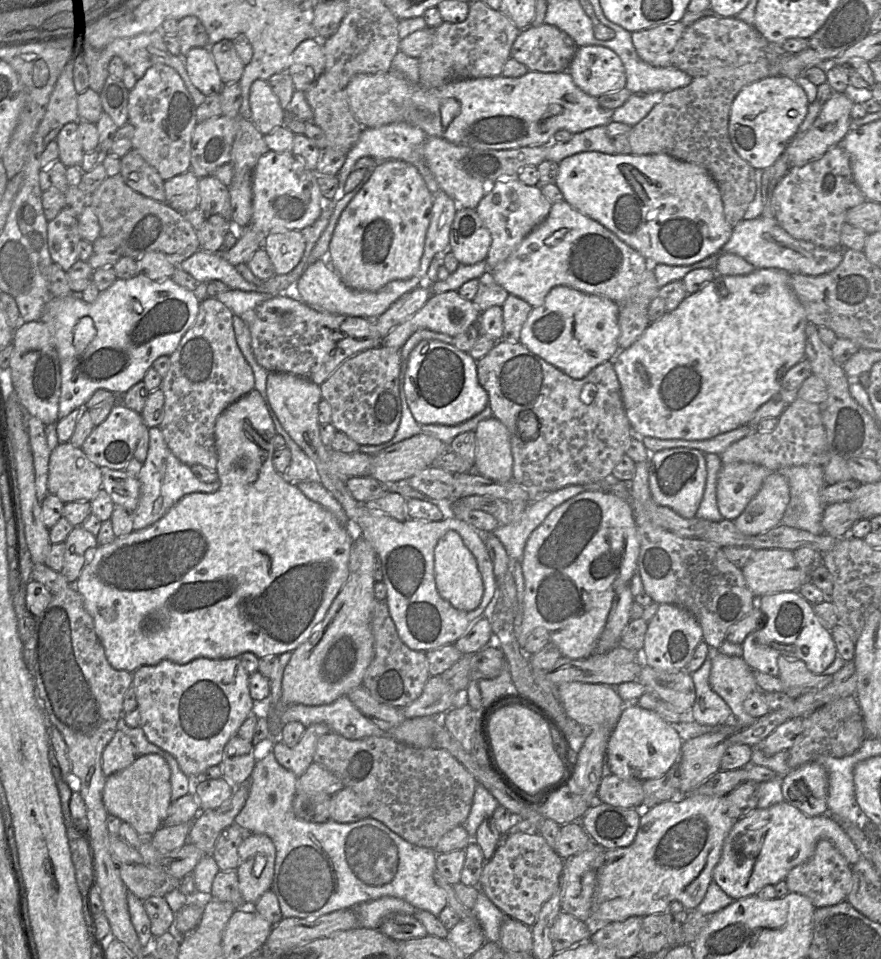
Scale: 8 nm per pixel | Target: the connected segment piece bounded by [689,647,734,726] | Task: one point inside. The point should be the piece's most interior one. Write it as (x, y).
(709, 708)

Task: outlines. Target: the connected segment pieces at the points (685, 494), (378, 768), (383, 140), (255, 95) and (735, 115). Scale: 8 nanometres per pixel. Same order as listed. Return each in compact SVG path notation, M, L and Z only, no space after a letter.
M679 447L650 454L649 487L653 500L684 518L696 517L707 479L706 458L697 449Z
M329 732L319 738L313 762L337 775L345 787L351 788L369 811L370 817L384 823L409 843L433 849L448 831L465 822L477 784L473 775L447 750L412 747L387 734L349 740Z
M403 122L391 123L375 128L363 128L359 140L352 149L349 150L346 161L337 174L339 186L332 200L337 202L343 197L343 189L346 181L351 172L355 170L356 162L363 157L372 157L377 163L392 159L404 160L411 163L419 170L429 190L435 195L441 190L424 158L424 142L427 137L430 136L422 129Z
M258 79L252 83L250 109L251 120L263 135L284 126L285 110L268 81Z
M769 76L744 86L730 110L729 137L734 149L755 169L770 167L799 134L809 105L805 91L785 76Z

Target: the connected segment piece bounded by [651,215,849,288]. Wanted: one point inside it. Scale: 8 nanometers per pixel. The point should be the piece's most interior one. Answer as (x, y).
(762, 242)

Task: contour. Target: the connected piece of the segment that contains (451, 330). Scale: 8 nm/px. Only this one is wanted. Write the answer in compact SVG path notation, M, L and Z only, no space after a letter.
M447 291L432 294L427 302L410 318L392 329L388 335L382 338L382 344L389 348L401 349L408 338L417 330L429 329L444 333L451 337L463 333L469 326L476 323L481 311L473 300L463 298L458 291Z

